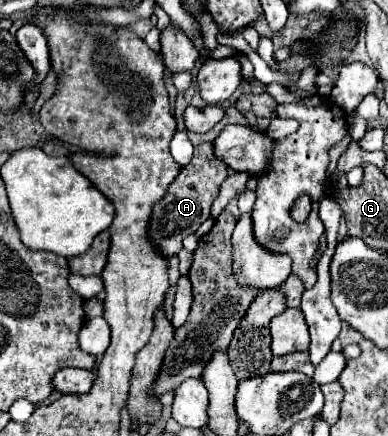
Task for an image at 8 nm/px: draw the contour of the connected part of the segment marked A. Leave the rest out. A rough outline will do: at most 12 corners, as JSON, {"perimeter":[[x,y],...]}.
{"perimeter":[[195,148],[161,202],[149,236],[171,258],[207,218],[227,166]]}

